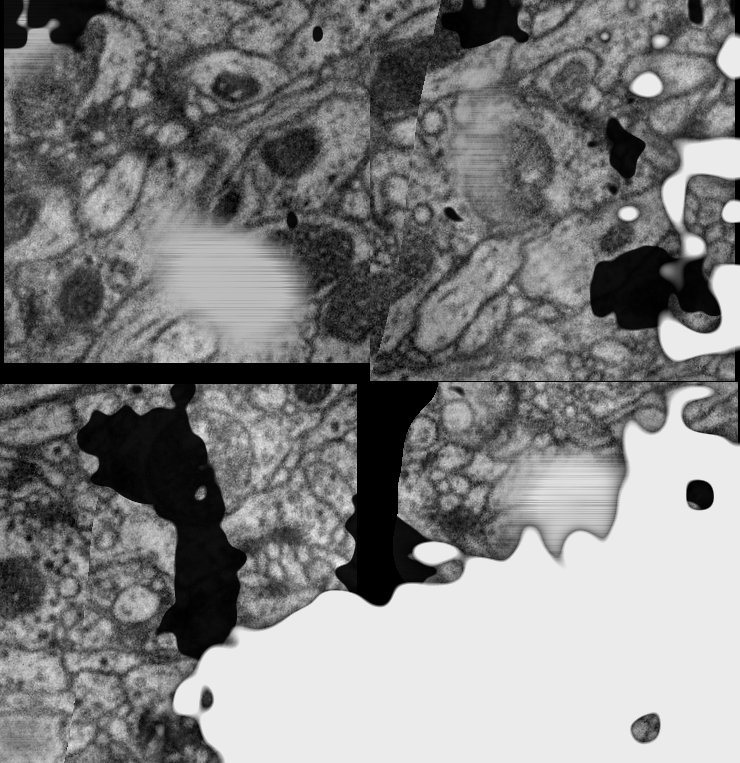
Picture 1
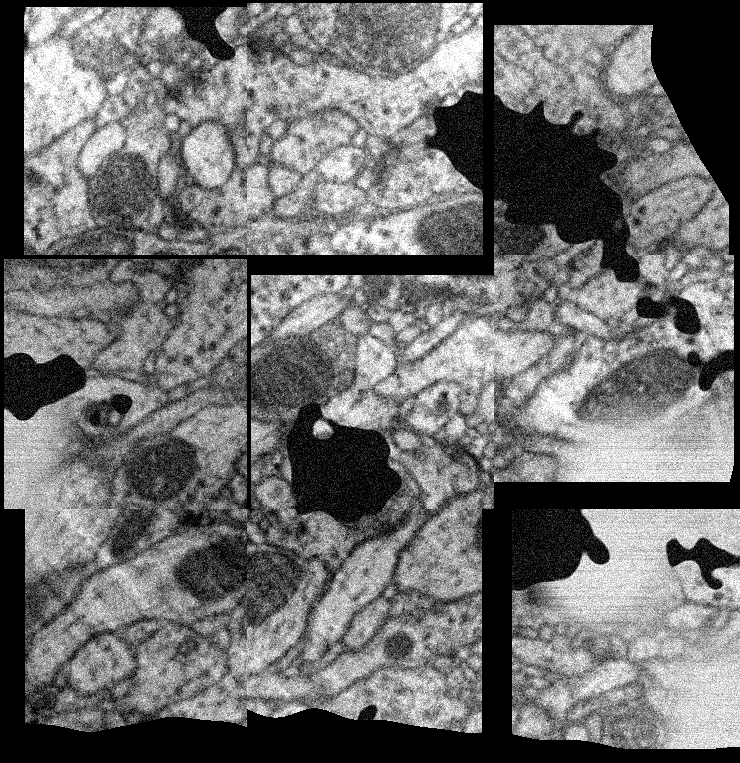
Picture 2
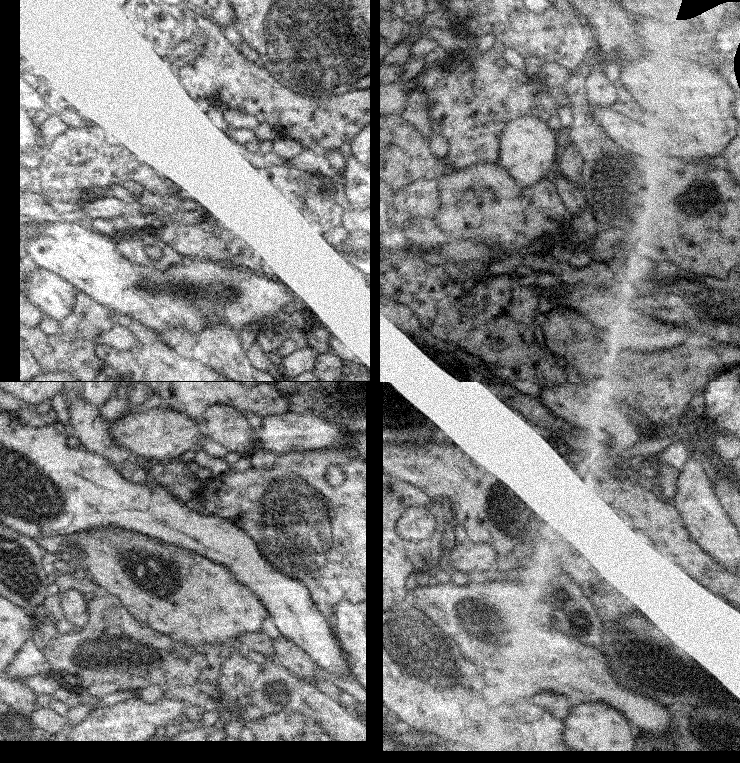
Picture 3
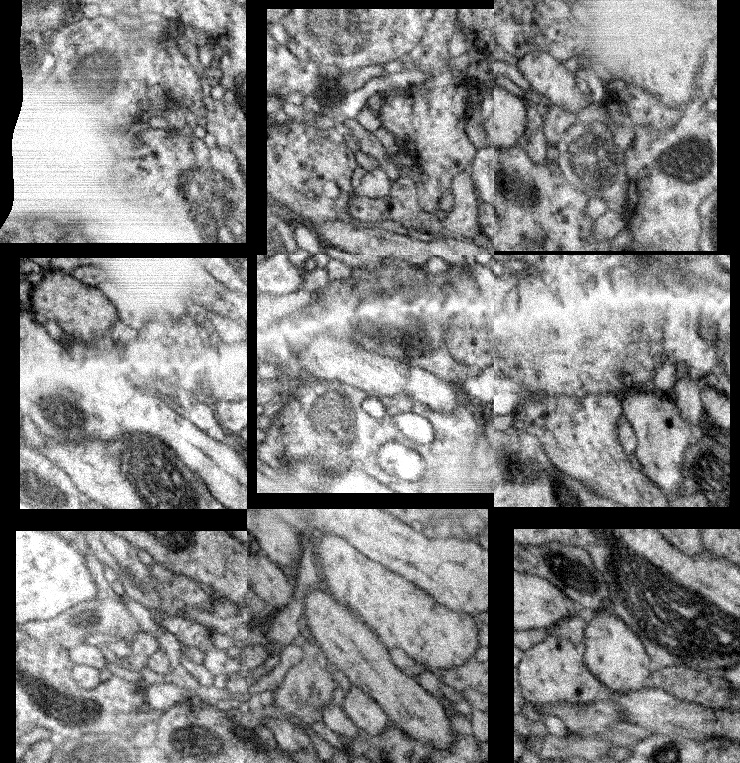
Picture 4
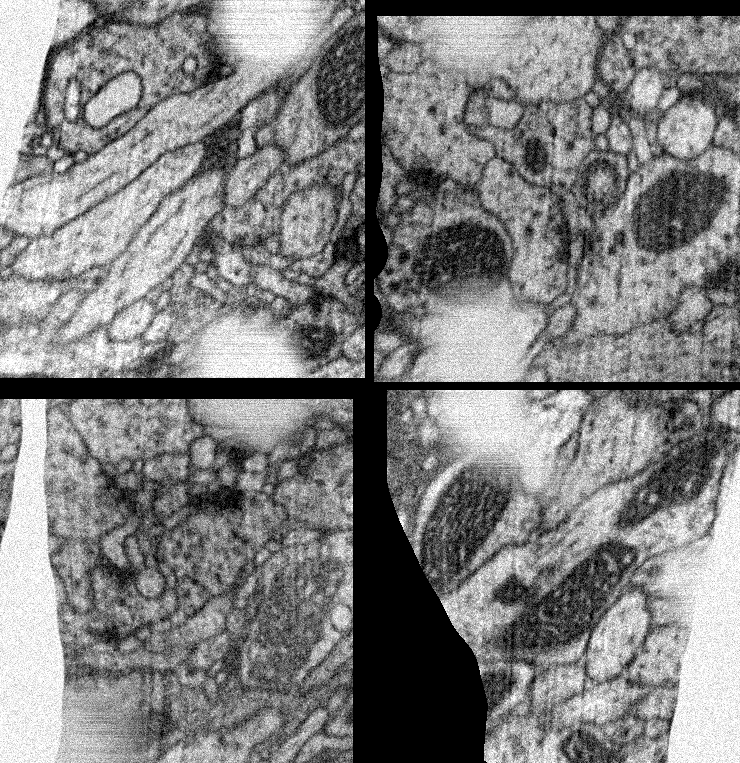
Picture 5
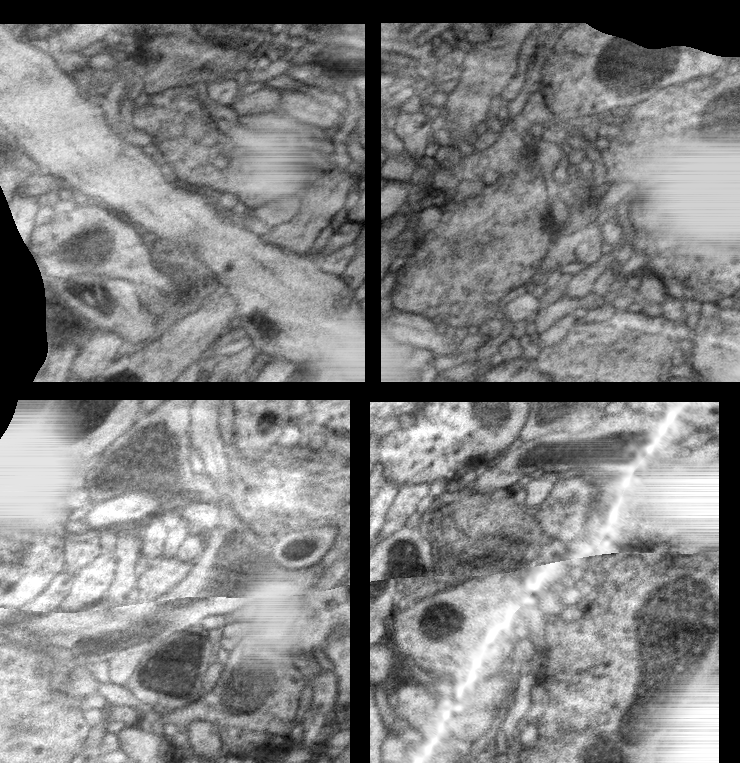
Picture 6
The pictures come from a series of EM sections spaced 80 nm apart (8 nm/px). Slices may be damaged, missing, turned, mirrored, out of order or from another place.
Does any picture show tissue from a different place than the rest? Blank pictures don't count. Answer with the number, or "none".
6

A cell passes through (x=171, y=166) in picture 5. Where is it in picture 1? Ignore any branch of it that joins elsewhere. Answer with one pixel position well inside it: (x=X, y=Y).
(x=369, y=328)

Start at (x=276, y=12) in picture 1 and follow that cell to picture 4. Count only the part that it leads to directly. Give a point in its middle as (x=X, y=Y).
(x=501, y=201)

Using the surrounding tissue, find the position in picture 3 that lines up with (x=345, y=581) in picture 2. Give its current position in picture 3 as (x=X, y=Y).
(x=323, y=629)

